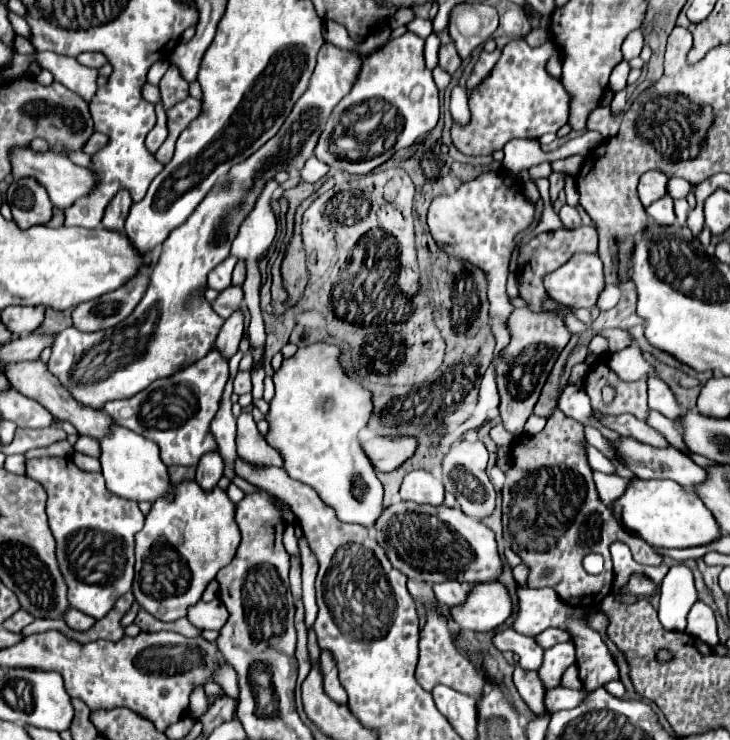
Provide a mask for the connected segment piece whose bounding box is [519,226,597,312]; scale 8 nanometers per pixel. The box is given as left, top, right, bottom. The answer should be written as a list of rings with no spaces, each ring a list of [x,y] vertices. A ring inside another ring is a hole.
[[[581,226],[575,230],[555,230],[555,232],[543,232],[535,236],[529,244],[525,244],[519,252],[519,286],[521,296],[529,302],[529,310],[541,312],[541,304],[547,298],[547,292],[543,288],[543,276],[565,264],[575,252],[595,252],[597,250],[597,230],[593,226]]]

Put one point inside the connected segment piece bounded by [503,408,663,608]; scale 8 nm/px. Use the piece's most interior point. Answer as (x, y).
(551, 509)

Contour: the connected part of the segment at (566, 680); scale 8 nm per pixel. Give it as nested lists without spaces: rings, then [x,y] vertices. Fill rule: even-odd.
[[[571,664],[571,666],[565,670],[565,674],[563,674],[563,678],[561,678],[561,686],[563,686],[563,688],[573,688],[573,690],[583,690],[583,682],[579,680],[577,666],[575,666],[575,664]]]

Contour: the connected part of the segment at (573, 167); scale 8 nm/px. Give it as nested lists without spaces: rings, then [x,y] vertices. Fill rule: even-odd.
[[[569,156],[569,158],[565,158],[565,160],[557,160],[557,162],[553,162],[551,166],[554,172],[564,172],[575,176],[577,175],[577,172],[581,170],[583,160],[585,160],[583,156]]]

